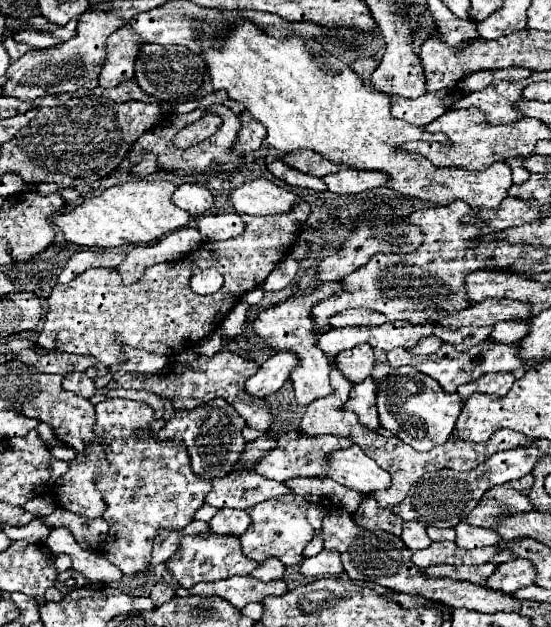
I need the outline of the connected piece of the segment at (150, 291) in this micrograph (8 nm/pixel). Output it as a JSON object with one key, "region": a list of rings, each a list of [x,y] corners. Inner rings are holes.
{"region":[[[300,197],[298,203],[292,207],[292,211],[282,213],[282,215],[240,215],[244,223],[244,233],[238,237],[226,239],[226,241],[206,242],[206,247],[196,255],[194,261],[190,259],[178,259],[178,261],[168,261],[168,263],[158,263],[152,265],[144,271],[144,275],[134,283],[134,285],[122,285],[120,273],[116,267],[94,267],[78,275],[74,281],[68,285],[56,285],[48,297],[48,313],[46,321],[42,325],[42,331],[38,333],[36,343],[44,349],[56,349],[56,351],[66,351],[66,353],[80,353],[80,355],[94,355],[100,365],[98,373],[106,365],[120,363],[124,357],[124,351],[118,347],[118,341],[114,341],[114,335],[120,335],[120,343],[126,343],[134,349],[142,349],[148,353],[160,353],[160,355],[176,355],[182,351],[190,351],[212,335],[216,327],[224,321],[224,317],[234,309],[234,305],[240,301],[242,293],[256,289],[258,285],[264,283],[268,273],[276,267],[276,263],[288,253],[288,249],[296,243],[300,235],[300,223],[308,219],[310,205]],[[192,267],[200,269],[216,268],[220,275],[224,277],[224,285],[220,291],[214,295],[198,295],[190,289],[190,277],[192,277]]]}

